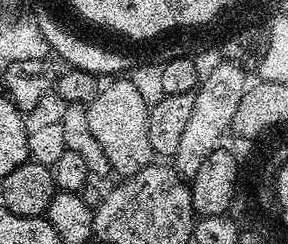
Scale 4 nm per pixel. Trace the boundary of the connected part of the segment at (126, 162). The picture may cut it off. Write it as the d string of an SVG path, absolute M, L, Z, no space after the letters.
M114 78L107 84L110 84L107 88L106 85L99 87L94 101L86 105L88 126L108 157L111 173L119 172L122 178L134 176L155 159L152 142L148 142L150 105L141 98L140 91L128 78Z

